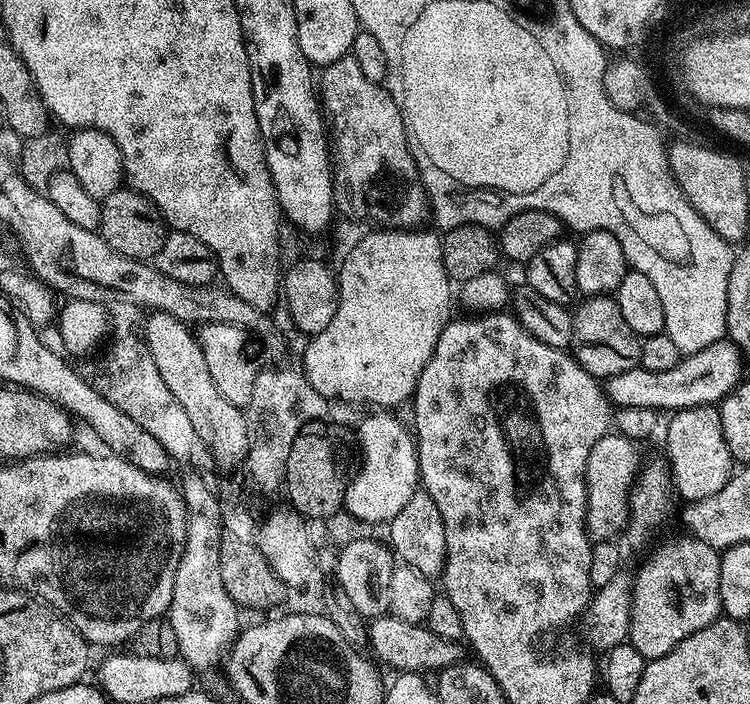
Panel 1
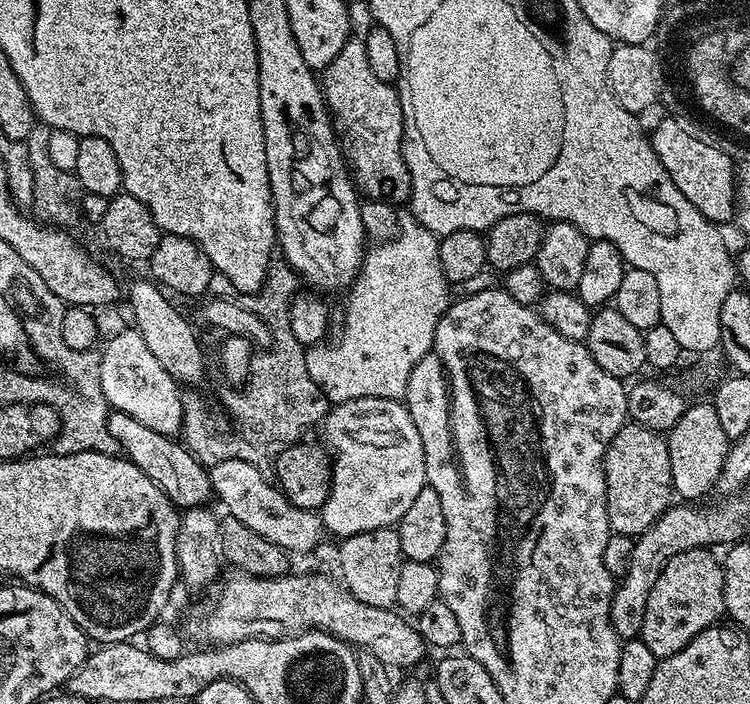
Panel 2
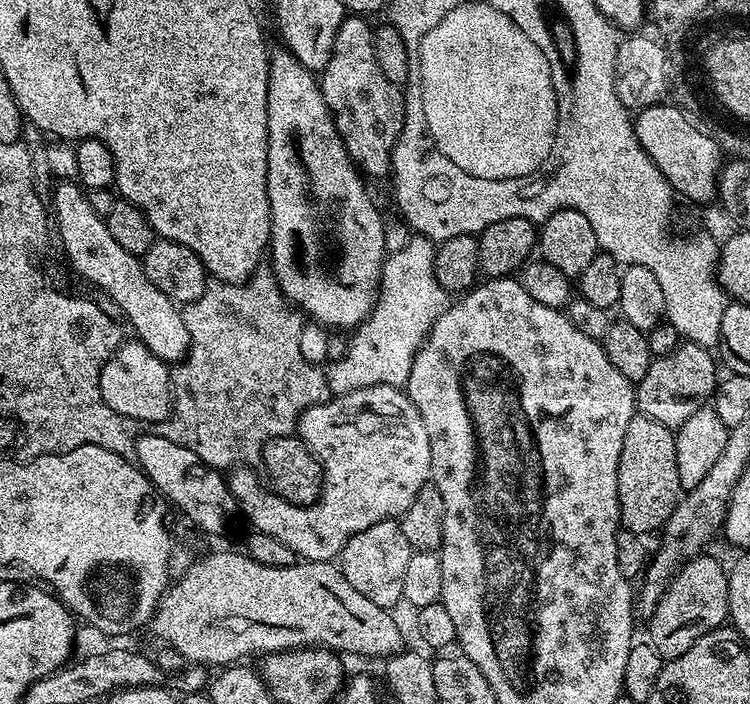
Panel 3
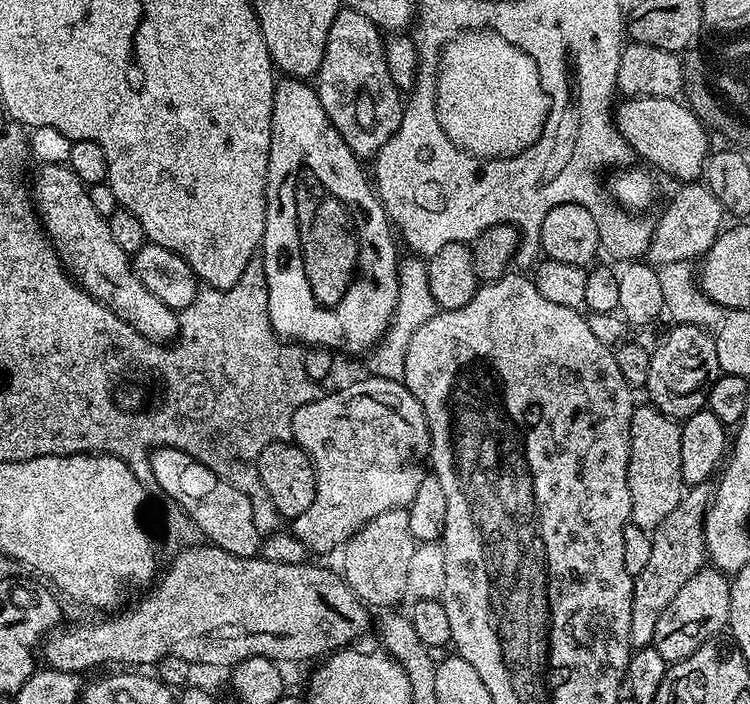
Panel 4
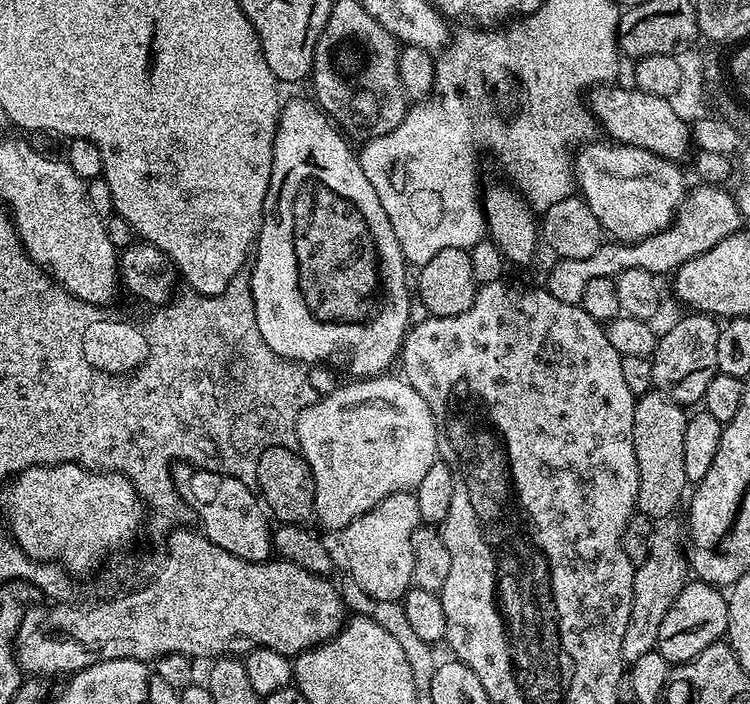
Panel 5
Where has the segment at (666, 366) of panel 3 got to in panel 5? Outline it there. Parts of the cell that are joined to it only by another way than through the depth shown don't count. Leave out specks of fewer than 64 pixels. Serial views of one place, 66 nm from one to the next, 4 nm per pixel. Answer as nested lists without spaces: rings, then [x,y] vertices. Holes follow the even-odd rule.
[[[692,312],[676,321],[657,339],[656,348],[650,359],[653,387],[675,404],[681,406],[696,405],[703,399],[706,386],[716,376],[718,334],[721,327],[711,316]]]

